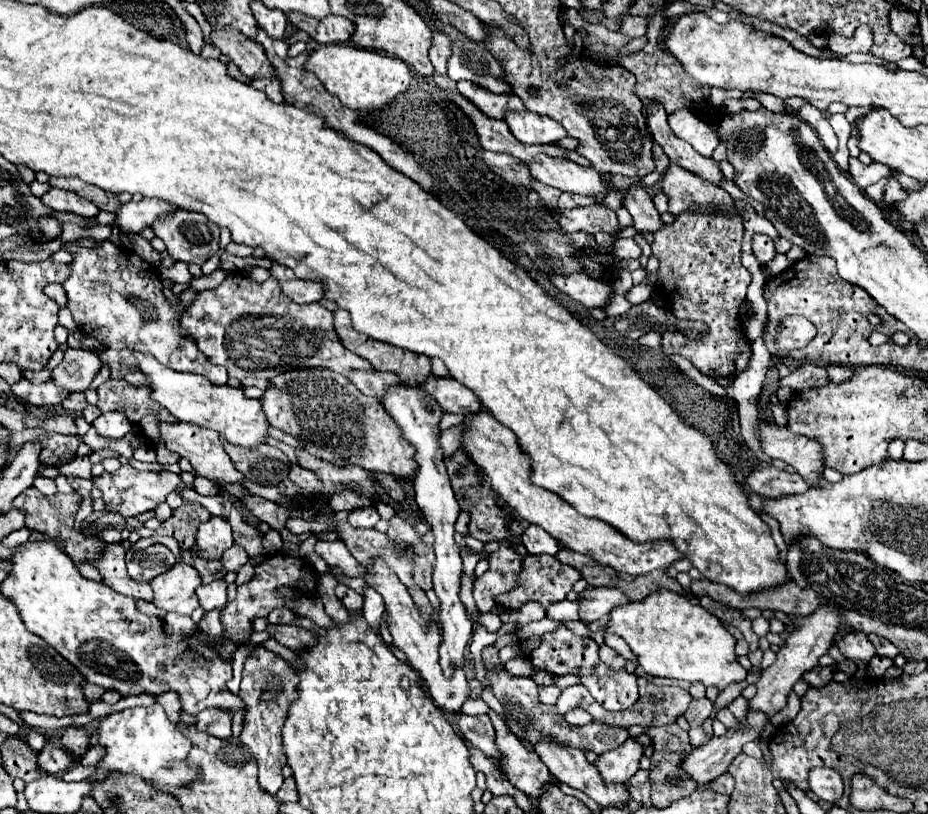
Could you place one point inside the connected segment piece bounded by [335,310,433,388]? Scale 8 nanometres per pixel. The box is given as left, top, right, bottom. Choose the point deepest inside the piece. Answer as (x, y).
(413, 369)

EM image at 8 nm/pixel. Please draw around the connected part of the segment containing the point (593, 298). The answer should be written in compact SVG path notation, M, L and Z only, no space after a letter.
M573 272L573 274L549 274L549 280L553 282L559 292L571 296L579 304L587 308L601 308L605 300L611 298L611 290L607 284L587 278L585 272Z

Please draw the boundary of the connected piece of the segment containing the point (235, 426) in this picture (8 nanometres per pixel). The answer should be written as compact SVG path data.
M135 354L135 356L139 360L141 370L151 380L151 388L153 388L151 398L155 398L155 402L165 406L177 420L217 430L231 444L245 446L249 450L255 450L257 446L267 442L269 422L265 418L265 412L261 410L261 402L255 398L247 398L241 388L213 386L207 382L207 378L199 374L175 372L163 366L161 362L157 362L151 354Z

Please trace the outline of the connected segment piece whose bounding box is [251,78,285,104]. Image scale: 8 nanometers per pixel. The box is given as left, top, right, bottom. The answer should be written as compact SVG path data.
M259 78L259 80L253 80L251 86L257 88L257 90L263 90L277 104L285 100L283 92L281 92L281 82L277 78Z

